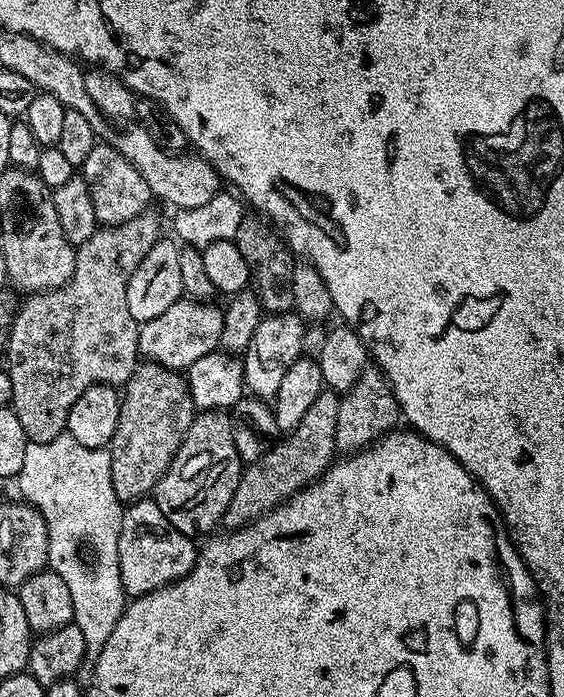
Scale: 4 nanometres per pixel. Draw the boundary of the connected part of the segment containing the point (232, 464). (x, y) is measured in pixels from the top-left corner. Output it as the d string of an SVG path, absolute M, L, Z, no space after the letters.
M204 410L193 415L190 430L186 430L186 438L178 446L178 454L174 454L166 474L162 474L155 486L154 499L174 530L200 538L203 532L211 533L211 528L223 521L241 475L242 461L234 446L231 415L224 410Z

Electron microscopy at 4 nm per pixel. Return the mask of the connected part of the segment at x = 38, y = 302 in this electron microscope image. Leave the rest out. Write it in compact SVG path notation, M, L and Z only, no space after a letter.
M142 212L136 218L130 218L130 222L97 227L96 232L76 248L74 274L64 285L49 292L29 295L25 299L28 301L15 309L6 345L6 371L12 387L10 407L16 412L31 443L54 442L54 438L65 435L70 406L74 406L74 402L78 402L79 396L90 390L90 386L123 386L136 373L140 356L140 324L134 314L130 314L130 306L126 306L126 286L138 262L150 254L150 246L162 239L160 220L154 212Z

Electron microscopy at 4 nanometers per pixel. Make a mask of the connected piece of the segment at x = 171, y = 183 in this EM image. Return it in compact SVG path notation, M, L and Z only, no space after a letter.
M143 126L124 128L120 137L114 140L114 147L146 178L146 186L150 186L153 197L157 201L169 204L172 210L205 206L215 195L222 191L220 176L210 166L210 162L199 154L173 154L162 150L150 138L148 131Z

